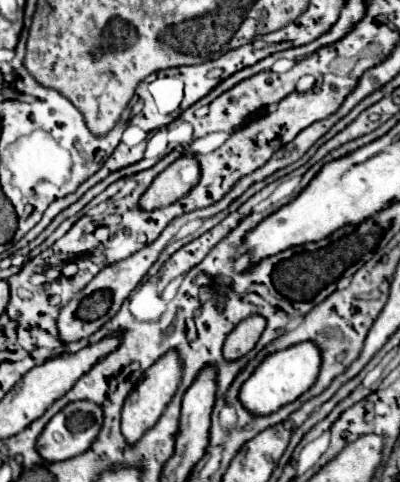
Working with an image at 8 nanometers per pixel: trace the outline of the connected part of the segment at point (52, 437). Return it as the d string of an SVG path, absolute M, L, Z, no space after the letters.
M74 401L68 403L64 409L60 409L44 427L42 435L38 437L38 453L42 455L42 459L46 461L64 461L70 457L76 457L84 451L88 451L92 447L92 443L96 441L100 427L104 423L104 413L102 407L92 403L92 401Z

